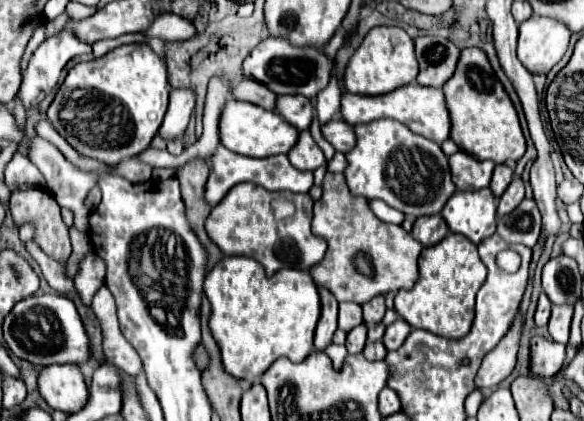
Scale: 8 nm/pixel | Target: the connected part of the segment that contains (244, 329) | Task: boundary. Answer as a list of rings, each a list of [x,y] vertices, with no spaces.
[[[224,256],[208,272],[204,294],[210,302],[210,332],[230,376],[258,378],[276,358],[286,356],[292,362],[302,362],[314,350],[312,338],[320,318],[320,296],[308,272],[282,268],[266,278],[264,268],[254,258]]]

